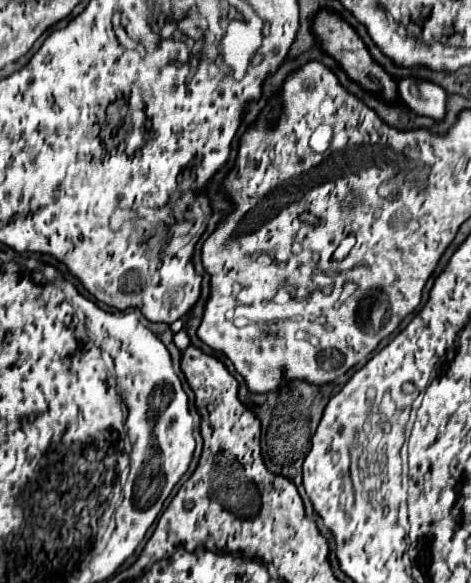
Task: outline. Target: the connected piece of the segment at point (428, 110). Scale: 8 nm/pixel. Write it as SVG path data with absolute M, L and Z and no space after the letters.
M404 78L404 80L398 80L398 92L402 102L408 108L412 108L416 114L428 116L434 120L444 120L446 100L448 100L448 94L444 92L444 88L424 80Z

